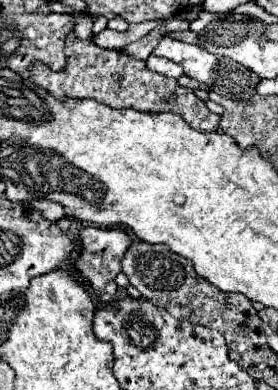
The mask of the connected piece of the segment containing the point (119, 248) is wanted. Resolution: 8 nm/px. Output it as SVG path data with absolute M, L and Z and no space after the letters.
M87 226L81 230L81 244L79 244L81 250L79 250L79 256L75 258L75 268L87 282L91 282L93 292L97 294L99 302L103 302L103 304L115 300L115 294L117 294L115 276L121 272L121 258L125 254L125 250L129 248L129 244L131 244L129 234L119 228Z

